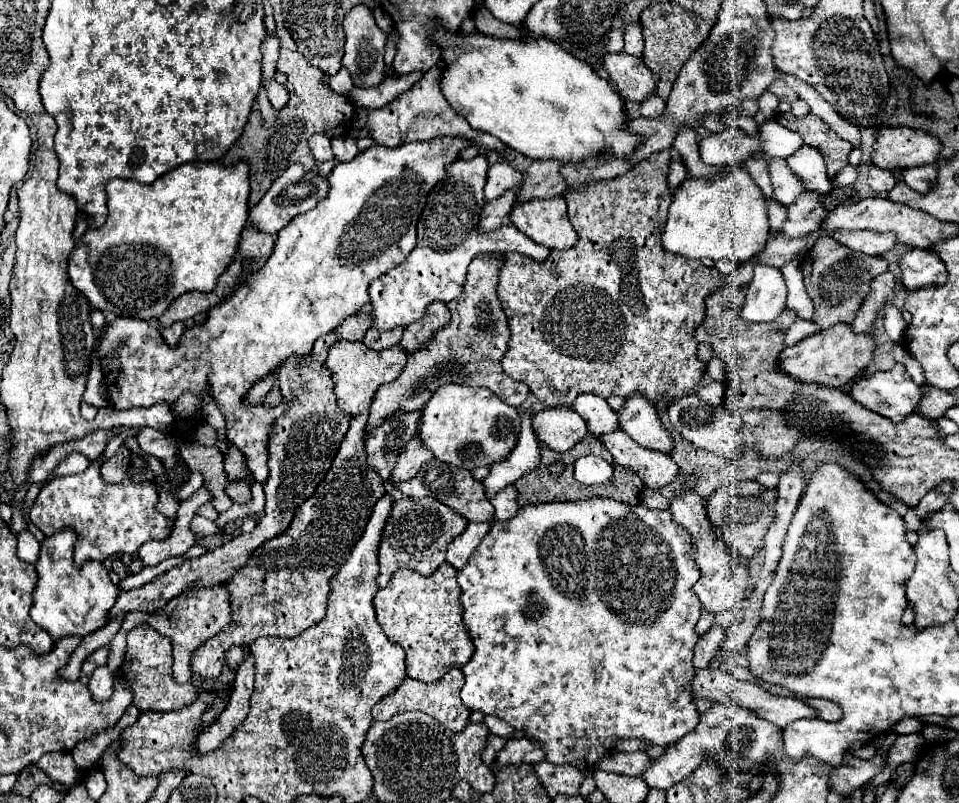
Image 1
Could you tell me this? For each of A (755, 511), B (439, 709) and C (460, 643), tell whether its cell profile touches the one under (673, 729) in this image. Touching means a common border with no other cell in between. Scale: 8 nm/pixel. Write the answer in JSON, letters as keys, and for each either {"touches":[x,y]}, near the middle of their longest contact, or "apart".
{"A":"apart","B":{"touches":[461,689]},"C":{"touches":[464,621]}}

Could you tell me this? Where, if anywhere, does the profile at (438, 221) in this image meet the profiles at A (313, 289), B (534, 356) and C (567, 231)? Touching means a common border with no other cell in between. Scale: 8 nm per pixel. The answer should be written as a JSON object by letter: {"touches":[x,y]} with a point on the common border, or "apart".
{"A":{"touches":[416,231]},"B":{"touches":[528,256]},"C":{"touches":[529,237]}}

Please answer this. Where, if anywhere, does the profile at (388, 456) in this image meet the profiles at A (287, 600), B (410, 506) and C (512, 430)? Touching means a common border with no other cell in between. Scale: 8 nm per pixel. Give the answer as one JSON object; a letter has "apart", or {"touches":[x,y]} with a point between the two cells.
{"A":{"touches":[369,467]},"B":"apart","C":{"touches":[417,422]}}

